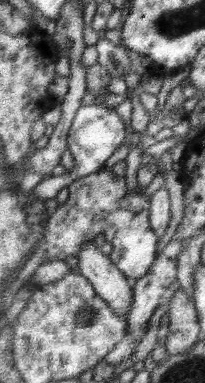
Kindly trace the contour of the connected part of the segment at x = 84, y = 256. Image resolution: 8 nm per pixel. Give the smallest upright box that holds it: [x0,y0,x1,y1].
[79,241,133,317]

